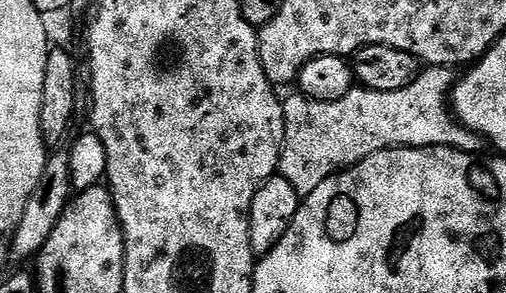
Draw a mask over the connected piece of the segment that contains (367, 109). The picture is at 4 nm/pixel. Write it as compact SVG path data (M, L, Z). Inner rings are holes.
M426 66L407 89L354 89L347 97L339 97L339 101L315 101L294 93L284 100L285 144L280 175L304 197L315 193L331 176L371 157L371 153L392 147L450 147L480 156L487 140L466 129L451 110L454 82L454 68Z

